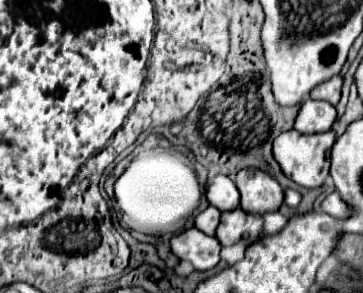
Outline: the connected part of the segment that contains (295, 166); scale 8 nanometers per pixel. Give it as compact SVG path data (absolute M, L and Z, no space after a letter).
M286 131L282 135L276 137L276 143L274 143L274 157L276 161L280 163L284 175L288 179L292 179L296 185L300 187L308 187L308 189L314 189L314 187L320 187L328 173L330 173L330 149L336 141L336 135L334 131L326 131L326 133L314 133L314 135L304 135L304 133L298 133L298 131Z

